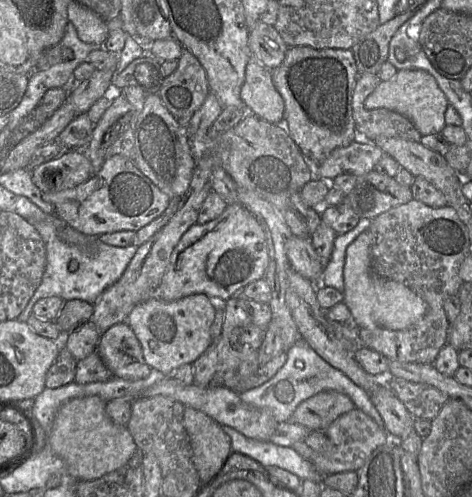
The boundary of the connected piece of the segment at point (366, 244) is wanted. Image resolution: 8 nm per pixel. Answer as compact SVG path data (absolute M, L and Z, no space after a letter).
M369 228L361 233L346 250L344 265L344 300L352 314L352 322L359 328L388 328L402 330L418 322L426 313L426 302L404 284L376 277L371 268L372 233Z

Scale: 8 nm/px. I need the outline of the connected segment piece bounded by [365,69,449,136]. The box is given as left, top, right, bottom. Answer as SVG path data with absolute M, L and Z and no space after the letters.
M421 69L398 70L393 78L380 82L365 102L367 109L385 108L405 116L422 136L438 134L443 130L448 105L449 102L434 77Z

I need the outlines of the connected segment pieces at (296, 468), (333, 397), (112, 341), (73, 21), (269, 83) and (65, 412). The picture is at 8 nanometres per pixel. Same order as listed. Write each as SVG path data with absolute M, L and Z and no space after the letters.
M222 426L222 429L231 439L232 452L249 456L264 467L277 466L288 470L302 481L305 479L321 479L312 463L303 458L293 447L247 438L228 426Z
M334 390L322 391L302 401L291 420L311 430L325 431L334 420L354 407L348 395Z
M118 323L103 333L97 352L115 377L139 380L150 374L151 367L144 360L141 344L127 323Z
M71 1L67 7L68 24L76 29L79 39L88 44L102 46L109 34L107 22L90 8Z
M252 53L240 96L248 113L272 124L282 123L285 103L274 86L272 71L264 67Z
M98 396L73 398L60 407L53 421L48 436L50 449L77 480L99 479L125 465L137 451L127 427L115 424L107 415L106 404Z

